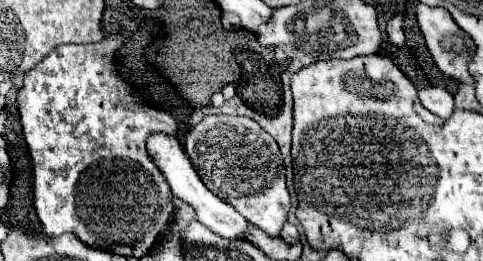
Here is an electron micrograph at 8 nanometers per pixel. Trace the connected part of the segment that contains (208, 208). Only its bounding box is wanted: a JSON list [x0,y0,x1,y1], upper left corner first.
[147,134,251,240]

